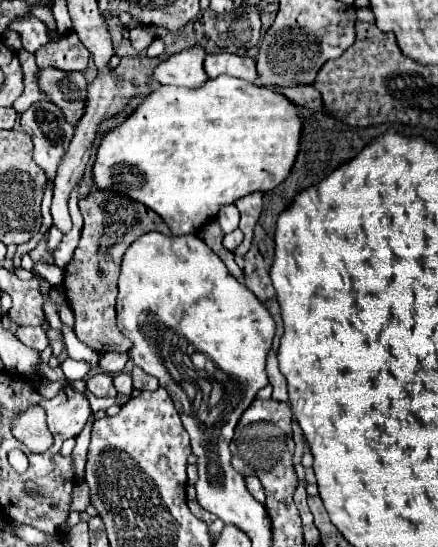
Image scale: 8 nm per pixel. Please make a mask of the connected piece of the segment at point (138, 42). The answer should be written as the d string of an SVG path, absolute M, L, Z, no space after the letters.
M138 25L138 27L134 27L134 39L130 37L130 43L132 43L132 47L136 49L136 51L146 51L148 49L148 45L156 39L158 35L152 31L152 29L148 29L146 25Z

